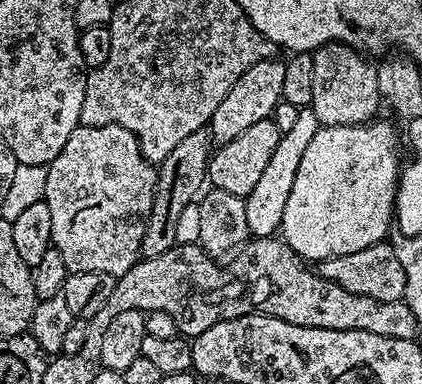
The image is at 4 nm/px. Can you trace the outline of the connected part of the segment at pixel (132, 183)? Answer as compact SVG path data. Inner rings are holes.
M117 124L104 126L80 126L73 136L65 140L65 148L47 167L45 192L42 201L49 204L49 216L53 220L51 244L61 252L68 274L77 272L109 272L119 278L140 261L143 237L153 208L153 196L157 188L156 163L141 152L139 138Z

